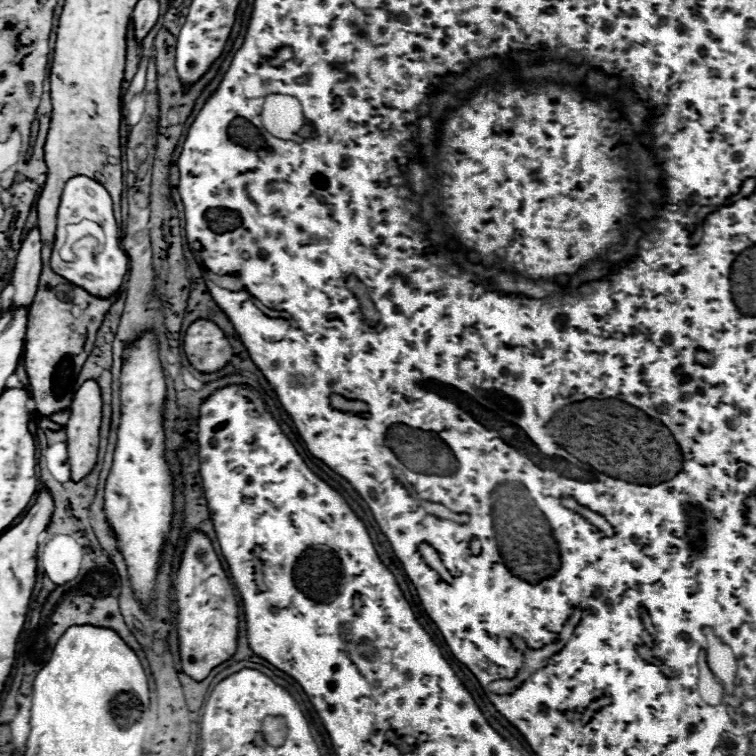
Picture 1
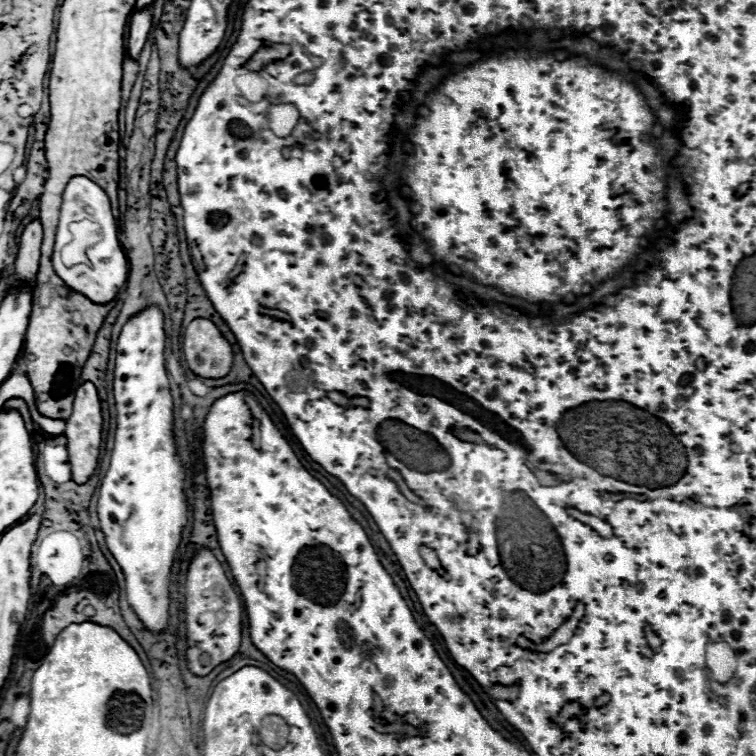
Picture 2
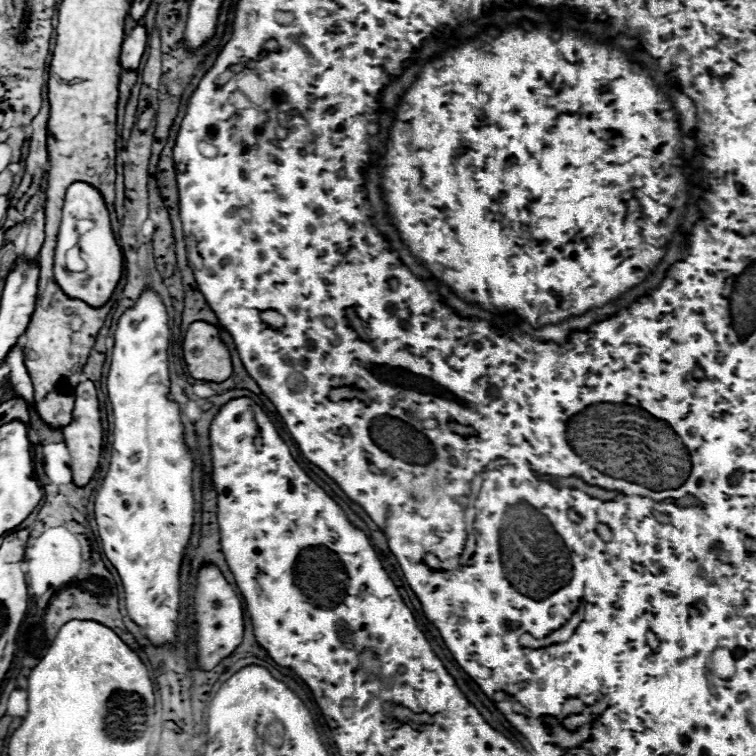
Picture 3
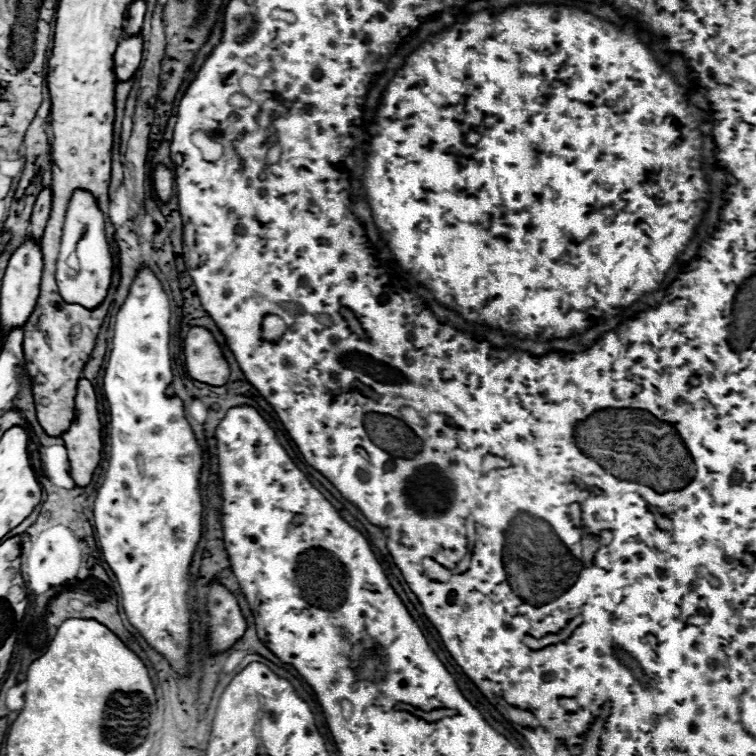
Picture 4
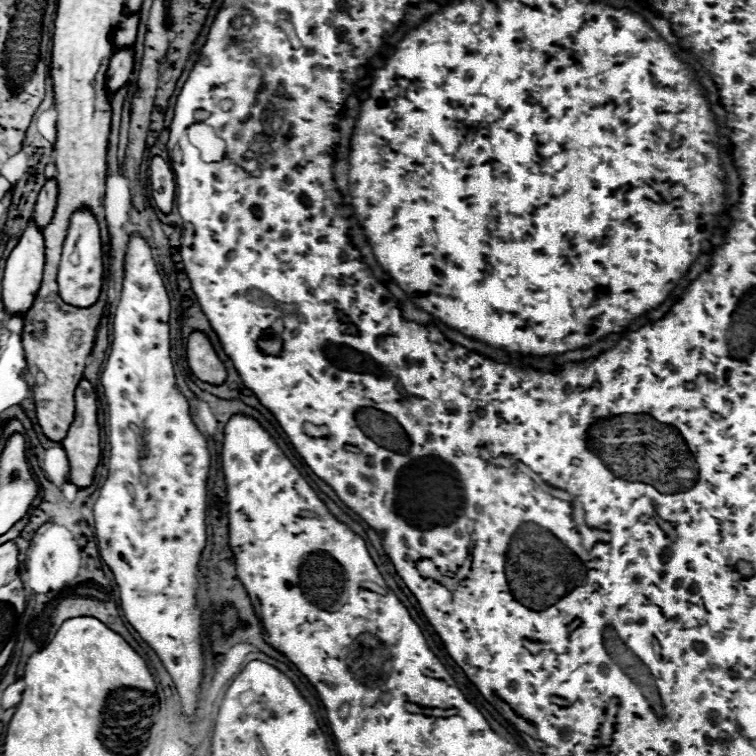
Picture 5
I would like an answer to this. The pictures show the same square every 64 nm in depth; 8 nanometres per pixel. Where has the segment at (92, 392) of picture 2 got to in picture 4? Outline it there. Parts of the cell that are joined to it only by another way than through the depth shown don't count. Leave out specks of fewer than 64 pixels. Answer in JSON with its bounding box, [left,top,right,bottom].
[62,380,102,486]

